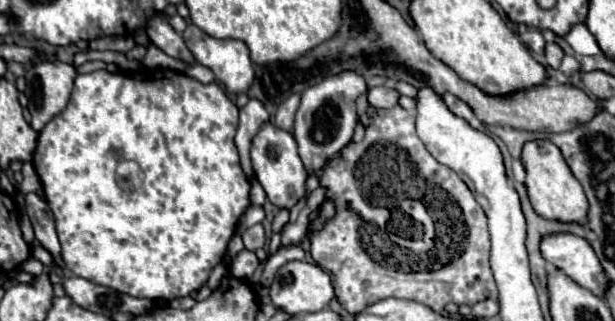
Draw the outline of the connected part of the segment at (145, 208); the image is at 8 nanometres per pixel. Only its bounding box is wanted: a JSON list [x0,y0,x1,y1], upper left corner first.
[33,69,251,301]

